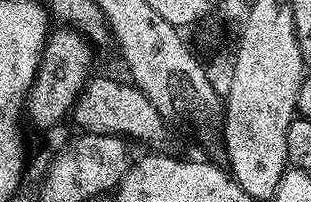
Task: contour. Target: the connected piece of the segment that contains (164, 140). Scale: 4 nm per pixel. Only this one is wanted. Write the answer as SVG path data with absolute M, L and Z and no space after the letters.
M93 75L86 82L73 105L71 121L83 133L107 135L116 133L118 136L139 139L156 147L164 154L176 152L177 139L167 127L168 120L158 111L153 103L137 87L131 83L116 81L113 77Z

